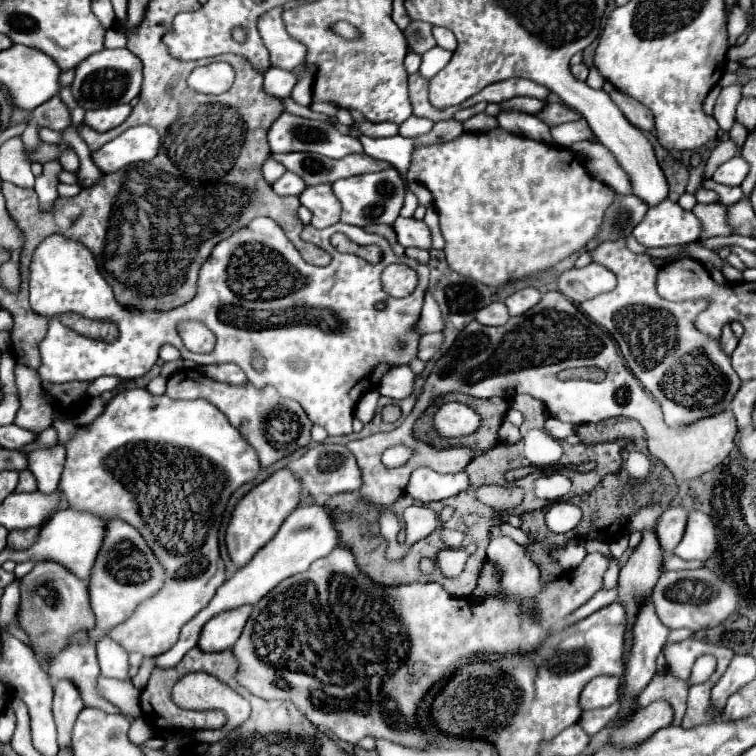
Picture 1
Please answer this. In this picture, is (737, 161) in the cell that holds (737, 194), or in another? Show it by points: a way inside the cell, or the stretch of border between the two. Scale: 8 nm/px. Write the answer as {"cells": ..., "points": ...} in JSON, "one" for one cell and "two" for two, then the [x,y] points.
{"cells":"two","points":[[711,178],[714,182],[717,182],[718,184],[723,184],[731,187],[741,186]]}

